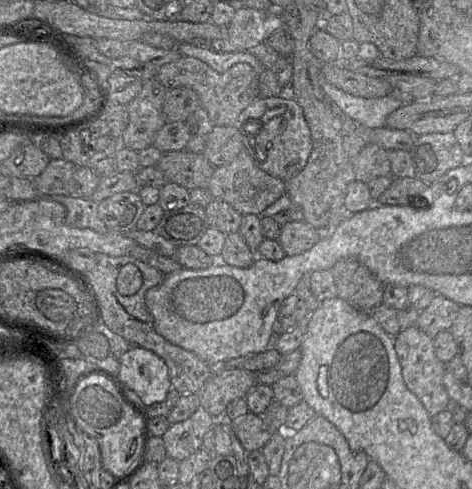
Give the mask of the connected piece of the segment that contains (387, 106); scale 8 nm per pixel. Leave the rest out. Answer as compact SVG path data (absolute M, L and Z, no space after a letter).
M324 81L322 89L344 113L370 129L386 127L387 117L405 104L391 95L381 98L354 96Z

